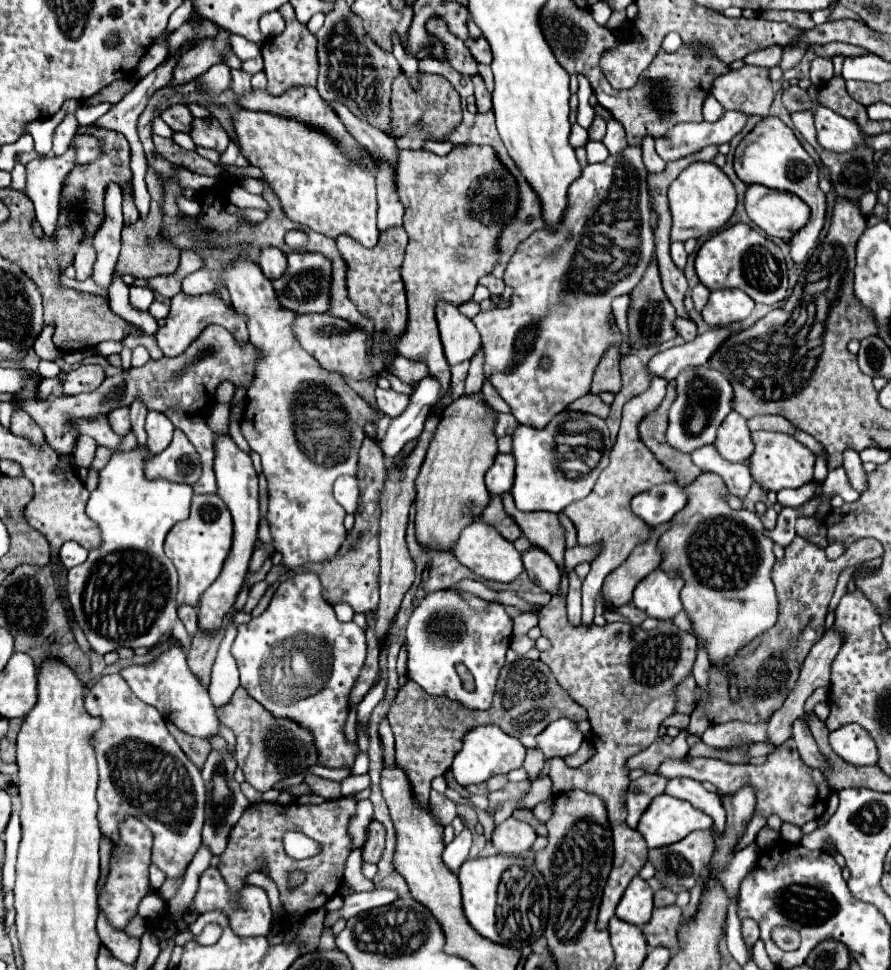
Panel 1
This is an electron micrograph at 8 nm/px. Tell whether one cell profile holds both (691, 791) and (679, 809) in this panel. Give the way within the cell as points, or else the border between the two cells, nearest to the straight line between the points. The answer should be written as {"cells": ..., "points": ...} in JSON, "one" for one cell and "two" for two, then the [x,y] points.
{"cells":"two","points":[[665,793],[673,796],[673,798],[686,800],[698,811],[704,812],[710,819],[713,819],[712,829]]}

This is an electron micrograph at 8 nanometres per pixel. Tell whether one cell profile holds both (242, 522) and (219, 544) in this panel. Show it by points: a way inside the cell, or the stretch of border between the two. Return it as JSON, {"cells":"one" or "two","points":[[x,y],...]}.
{"cells":"two","points":[[201,596],[217,580],[217,576],[223,569],[223,564],[229,555],[232,544],[233,519],[231,512],[229,512],[227,505],[217,493]]}

